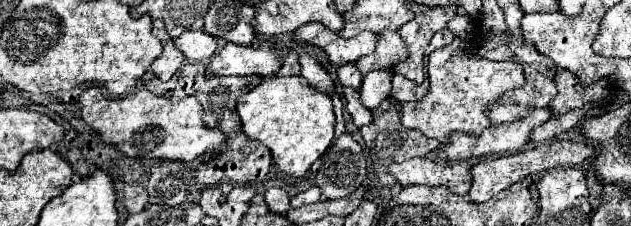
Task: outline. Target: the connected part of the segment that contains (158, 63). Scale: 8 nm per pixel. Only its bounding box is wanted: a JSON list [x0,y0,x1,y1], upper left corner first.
[150,18,184,82]

